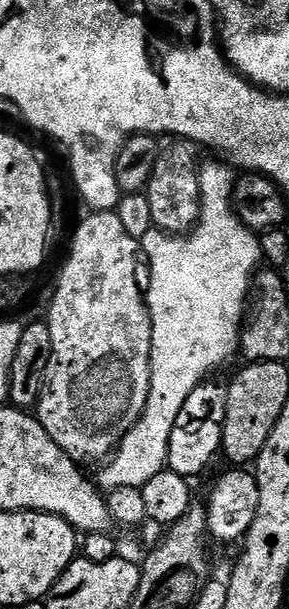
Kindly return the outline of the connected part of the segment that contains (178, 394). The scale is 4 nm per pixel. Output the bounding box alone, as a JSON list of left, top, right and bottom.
[99,161,262,492]

